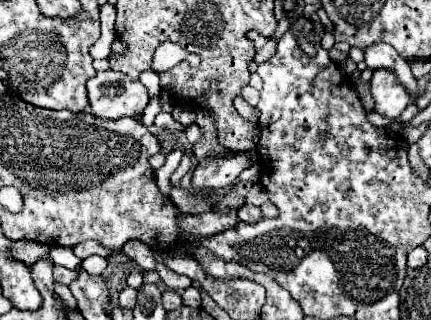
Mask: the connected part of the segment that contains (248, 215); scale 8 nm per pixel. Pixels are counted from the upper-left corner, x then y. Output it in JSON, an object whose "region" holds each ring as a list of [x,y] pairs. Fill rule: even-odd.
{"region":[[[243,204],[237,210],[237,214],[239,214],[239,220],[243,220],[243,222],[257,222],[263,216],[261,210],[257,206],[251,206],[251,204]]]}

